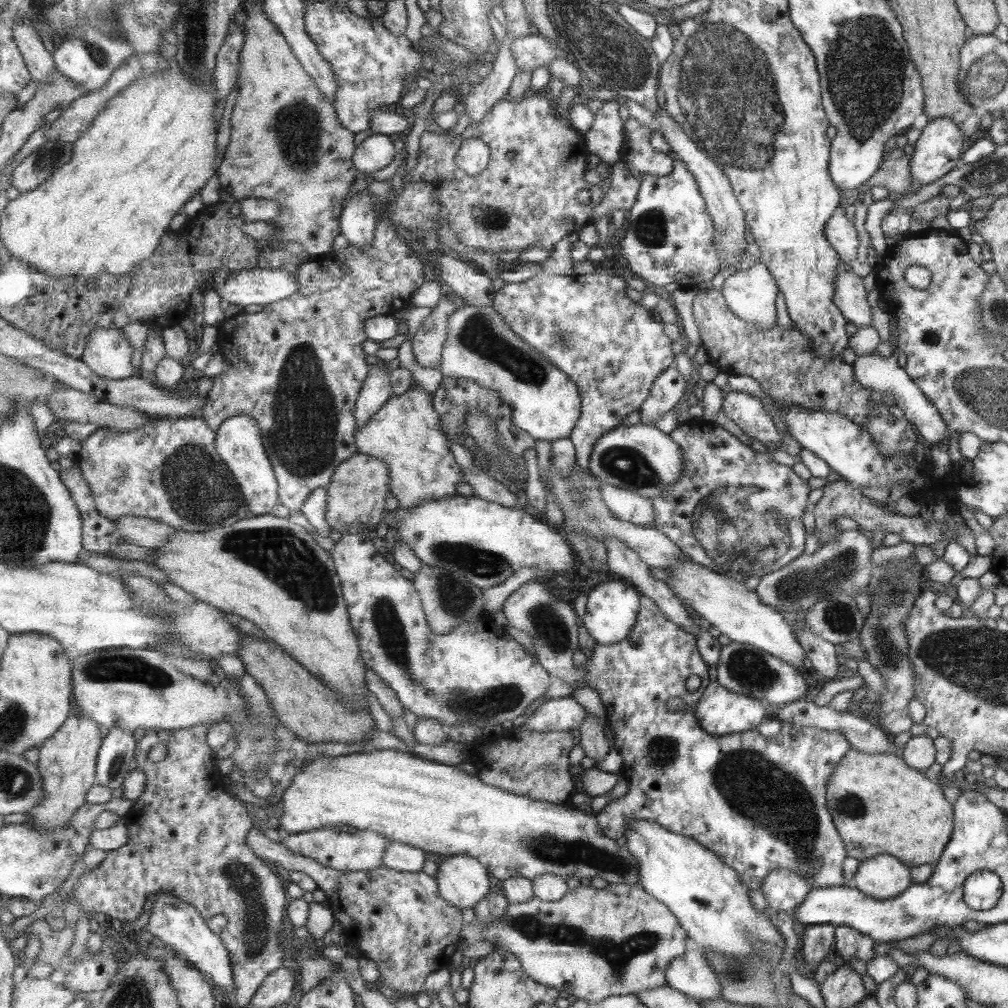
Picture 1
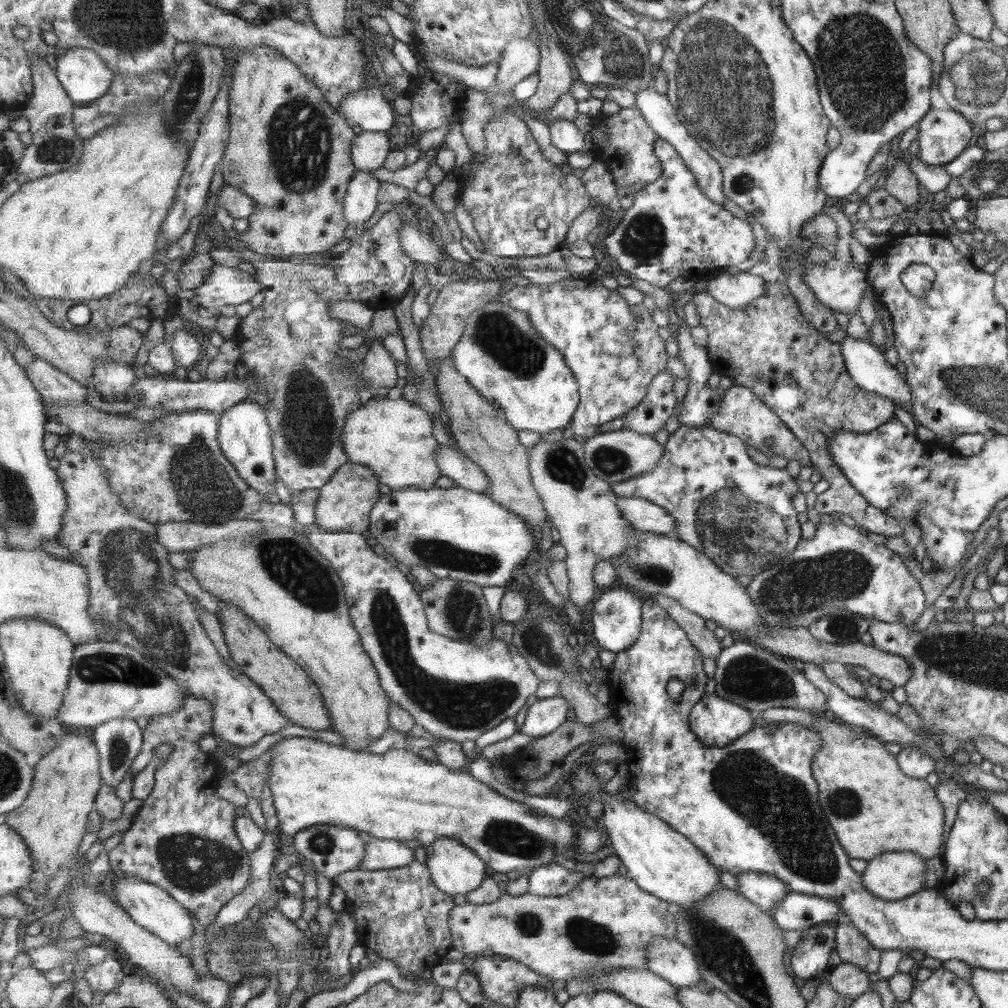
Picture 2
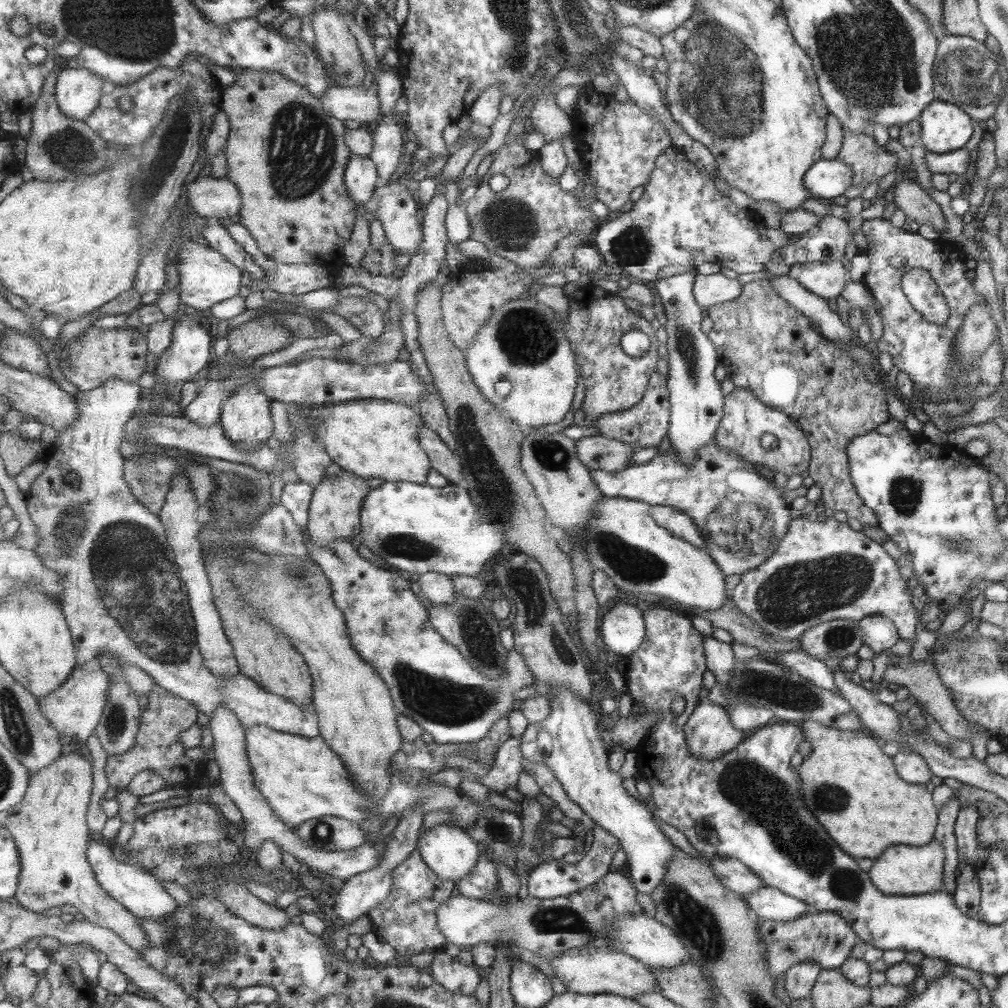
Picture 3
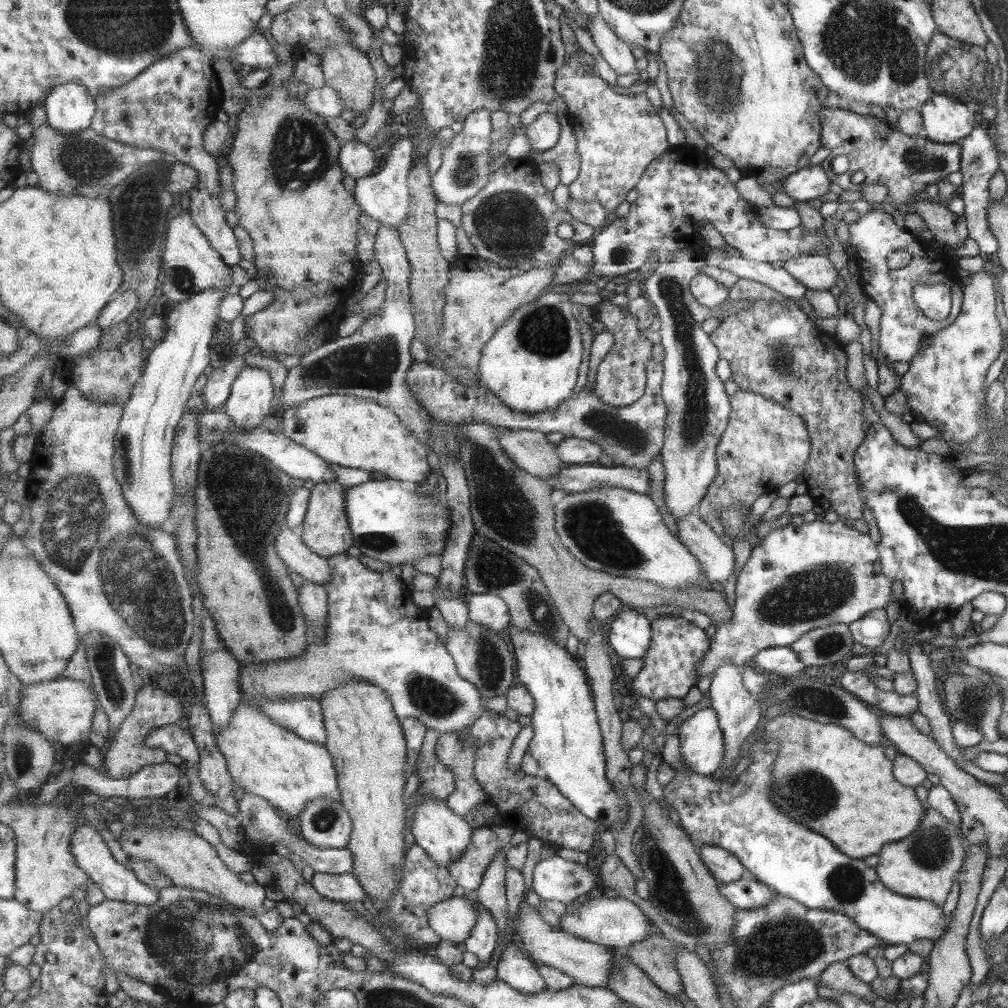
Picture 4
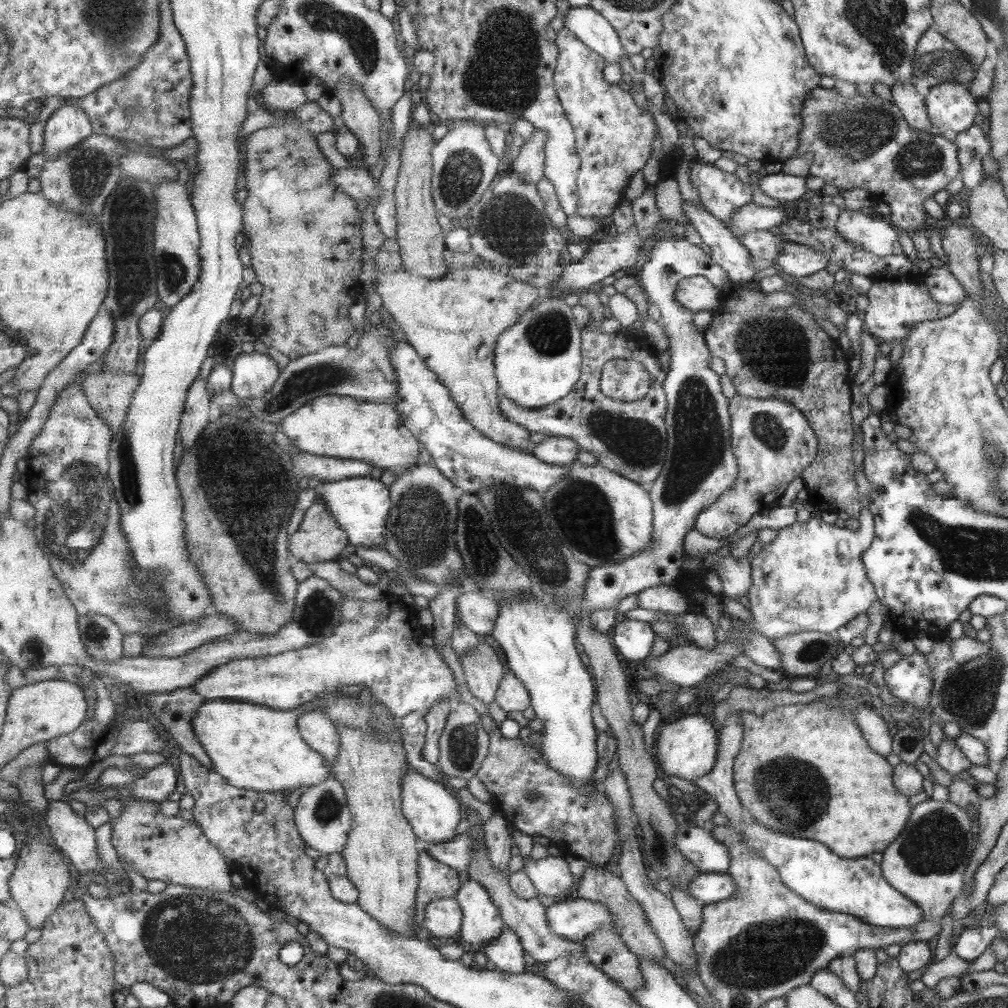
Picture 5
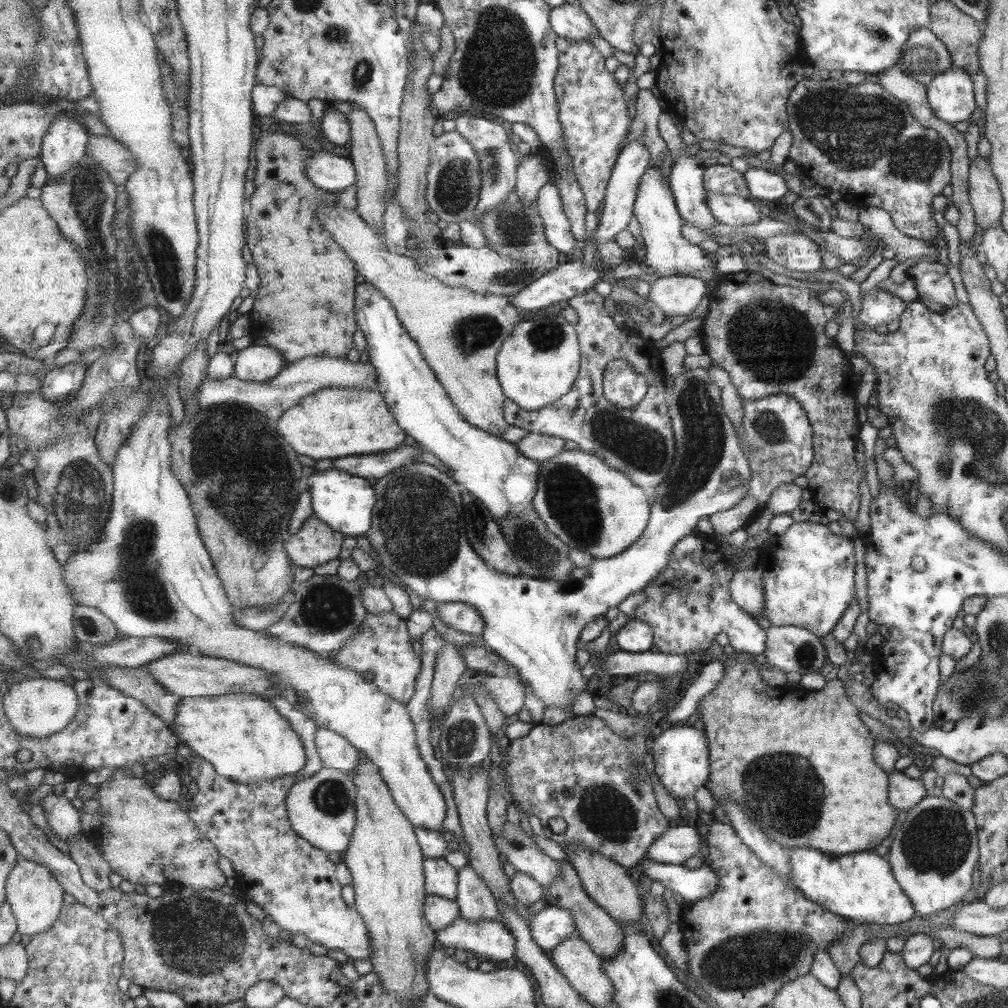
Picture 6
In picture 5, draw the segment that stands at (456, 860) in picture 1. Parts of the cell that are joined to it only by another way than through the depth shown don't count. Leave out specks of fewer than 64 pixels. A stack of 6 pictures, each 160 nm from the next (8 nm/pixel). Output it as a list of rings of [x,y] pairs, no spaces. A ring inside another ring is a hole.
[[[413,765],[406,768],[402,784],[402,799],[405,818],[413,825],[421,845],[439,844],[455,839],[455,828],[461,822],[461,801],[457,800],[442,783],[427,778]]]

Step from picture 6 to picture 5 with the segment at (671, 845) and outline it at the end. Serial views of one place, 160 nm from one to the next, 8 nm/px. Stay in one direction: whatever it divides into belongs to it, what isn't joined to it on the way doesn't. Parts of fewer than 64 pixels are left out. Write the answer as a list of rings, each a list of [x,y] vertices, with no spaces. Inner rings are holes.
[[[680,824],[676,832],[677,850],[698,872],[725,873],[729,867],[729,852],[724,844],[715,840],[703,827]]]

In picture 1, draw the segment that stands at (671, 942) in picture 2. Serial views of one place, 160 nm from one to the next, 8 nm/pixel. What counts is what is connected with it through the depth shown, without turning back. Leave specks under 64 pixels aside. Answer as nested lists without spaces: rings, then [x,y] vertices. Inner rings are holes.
[[[688,939],[685,952],[671,959],[666,968],[669,985],[695,1000],[720,997],[716,974],[711,972],[704,951]]]

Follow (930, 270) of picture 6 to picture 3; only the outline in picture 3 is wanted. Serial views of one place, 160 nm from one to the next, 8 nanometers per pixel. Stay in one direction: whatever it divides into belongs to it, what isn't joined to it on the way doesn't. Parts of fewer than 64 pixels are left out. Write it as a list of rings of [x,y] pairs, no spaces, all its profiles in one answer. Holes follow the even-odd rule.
[[[913,268],[902,276],[901,286],[905,296],[917,312],[933,324],[943,324],[949,316],[950,310],[929,273],[922,268]]]

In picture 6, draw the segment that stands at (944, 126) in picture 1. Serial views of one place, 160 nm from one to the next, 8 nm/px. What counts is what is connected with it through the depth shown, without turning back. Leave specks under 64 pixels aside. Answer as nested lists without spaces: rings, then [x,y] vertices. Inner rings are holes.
[[[946,68],[925,87],[926,100],[933,115],[947,124],[967,121],[967,116],[975,110],[974,84],[962,68]]]

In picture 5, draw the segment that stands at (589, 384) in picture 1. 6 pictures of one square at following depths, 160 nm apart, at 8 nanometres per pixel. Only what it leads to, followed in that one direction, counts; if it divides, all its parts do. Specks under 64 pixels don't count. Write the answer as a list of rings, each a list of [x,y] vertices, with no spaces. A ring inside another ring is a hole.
[[[616,358],[606,363],[602,372],[602,391],[616,401],[643,400],[652,389],[653,376],[636,359]]]

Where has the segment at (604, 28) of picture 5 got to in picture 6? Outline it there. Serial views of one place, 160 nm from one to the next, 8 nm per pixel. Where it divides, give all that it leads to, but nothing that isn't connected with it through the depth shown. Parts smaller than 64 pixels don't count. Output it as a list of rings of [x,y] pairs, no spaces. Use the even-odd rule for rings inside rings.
[[[576,3],[553,7],[550,21],[560,38],[591,41],[598,32],[589,15]]]

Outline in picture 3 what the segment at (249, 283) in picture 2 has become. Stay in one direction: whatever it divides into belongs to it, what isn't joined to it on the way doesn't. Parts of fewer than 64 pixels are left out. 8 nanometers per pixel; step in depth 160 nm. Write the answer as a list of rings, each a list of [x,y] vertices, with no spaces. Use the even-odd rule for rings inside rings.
[[[187,238],[180,243],[180,250],[175,254],[180,260],[177,266],[178,295],[186,305],[200,310],[201,313],[208,313],[214,304],[239,294],[242,270],[217,249]]]

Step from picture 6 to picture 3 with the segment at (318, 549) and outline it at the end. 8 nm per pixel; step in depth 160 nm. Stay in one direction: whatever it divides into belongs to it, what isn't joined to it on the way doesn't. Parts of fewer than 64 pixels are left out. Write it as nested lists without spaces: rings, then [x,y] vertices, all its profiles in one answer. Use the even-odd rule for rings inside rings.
[[[344,469],[337,476],[325,475],[324,479],[314,487],[309,522],[306,526],[312,543],[317,546],[331,546],[338,540],[356,540],[362,529],[361,509],[370,490],[364,478]]]

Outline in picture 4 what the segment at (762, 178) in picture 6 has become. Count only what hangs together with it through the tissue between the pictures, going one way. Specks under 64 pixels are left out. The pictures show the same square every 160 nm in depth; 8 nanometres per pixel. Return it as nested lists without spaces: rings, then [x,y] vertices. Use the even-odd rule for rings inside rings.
[[[821,164],[813,167],[804,167],[785,178],[782,191],[793,200],[805,203],[807,200],[818,198],[828,192],[831,183],[828,180],[829,172],[821,169]]]

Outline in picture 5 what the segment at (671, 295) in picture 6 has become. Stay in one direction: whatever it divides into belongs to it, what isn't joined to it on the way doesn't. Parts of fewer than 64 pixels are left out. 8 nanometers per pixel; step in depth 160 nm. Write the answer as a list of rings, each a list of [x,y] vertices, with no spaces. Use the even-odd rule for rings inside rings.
[[[704,276],[684,278],[678,284],[676,301],[692,314],[699,310],[713,311],[719,306],[719,289]]]

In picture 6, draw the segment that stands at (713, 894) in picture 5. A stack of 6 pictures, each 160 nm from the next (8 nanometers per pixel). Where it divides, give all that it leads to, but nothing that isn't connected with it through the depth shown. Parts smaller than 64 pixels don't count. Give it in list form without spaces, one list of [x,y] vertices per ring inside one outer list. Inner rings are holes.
[[[647,857],[641,862],[641,867],[647,877],[658,880],[687,902],[709,896],[716,889],[716,874],[704,864],[688,869],[683,865],[660,864]]]

